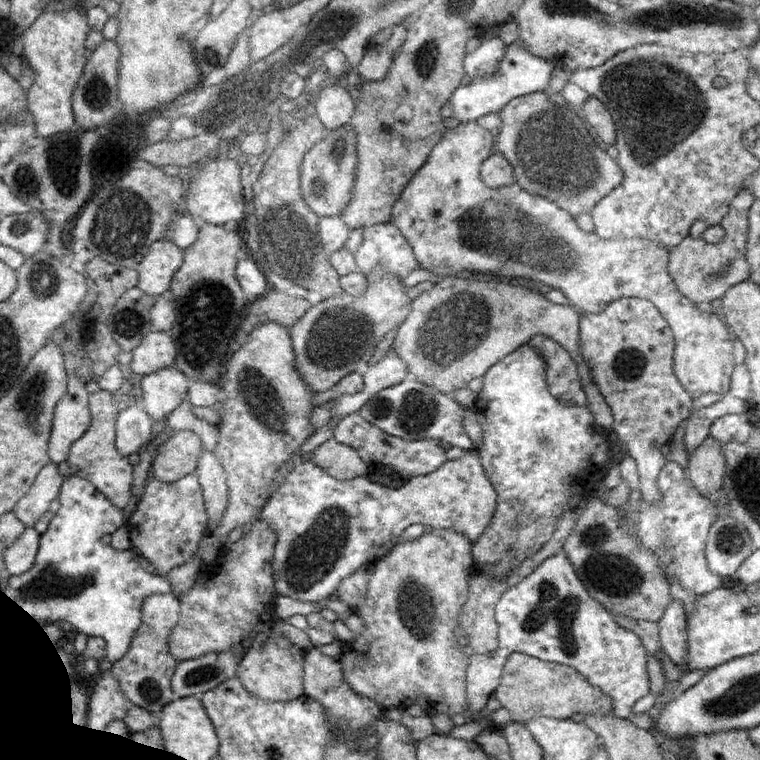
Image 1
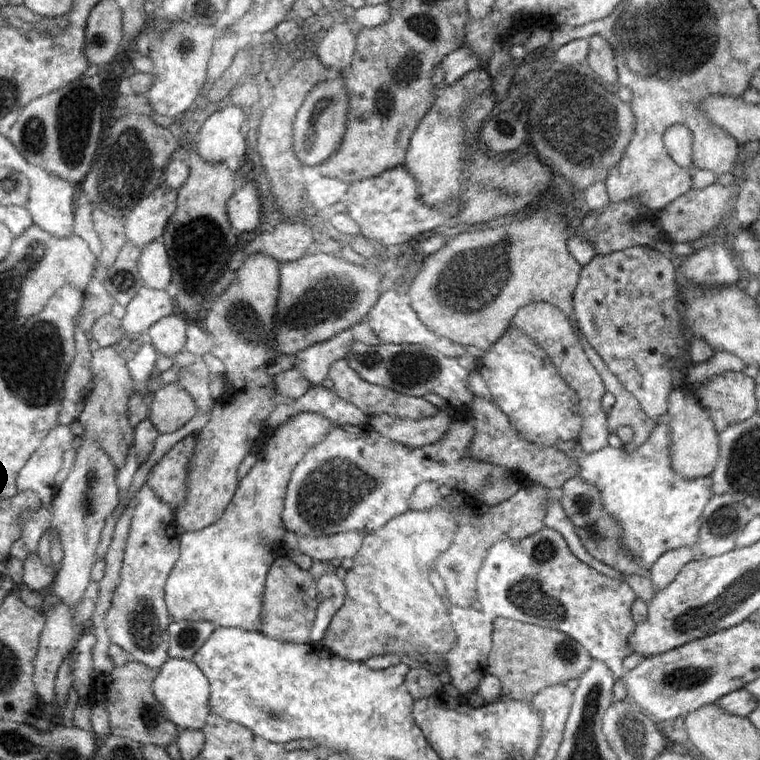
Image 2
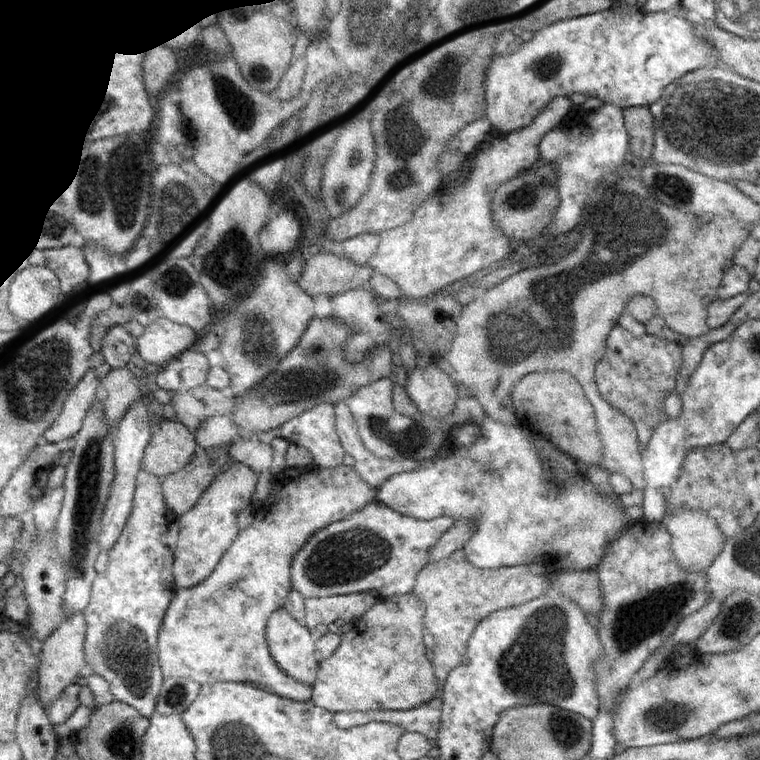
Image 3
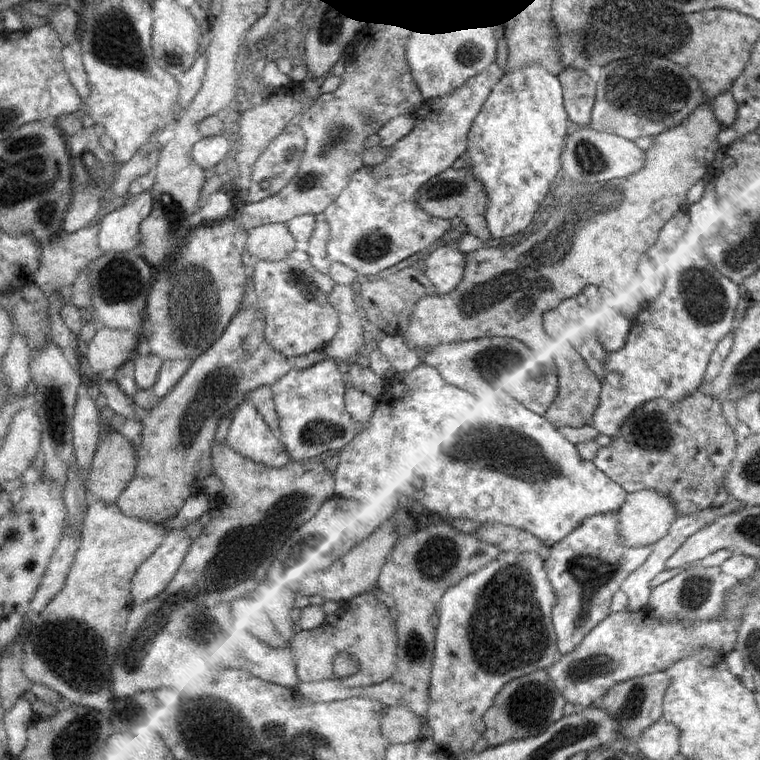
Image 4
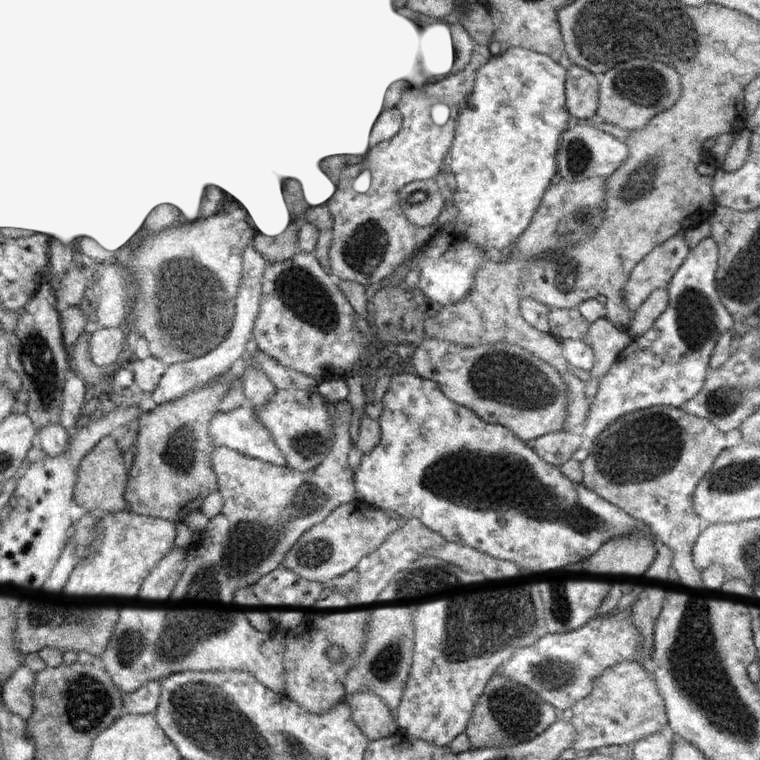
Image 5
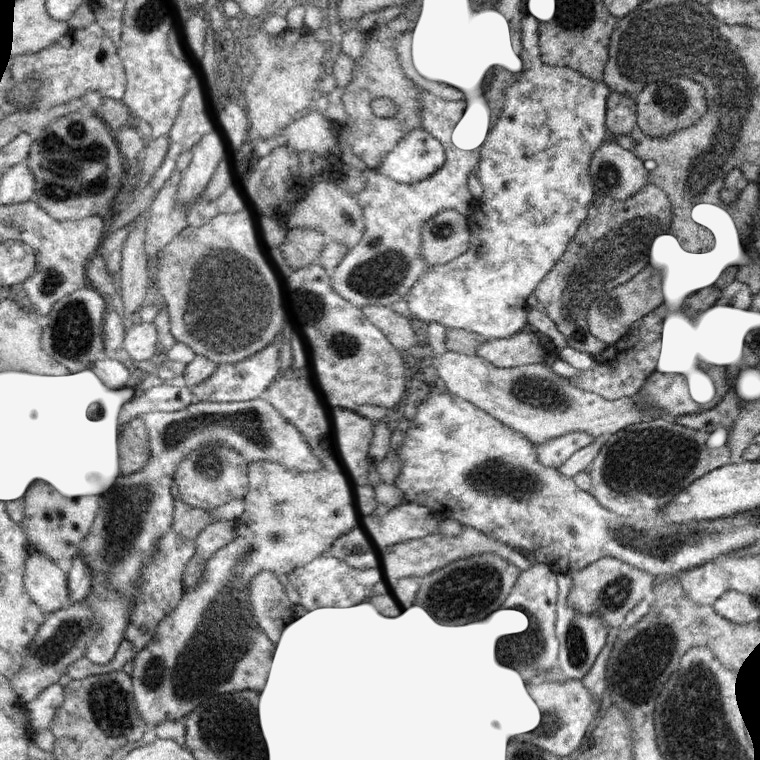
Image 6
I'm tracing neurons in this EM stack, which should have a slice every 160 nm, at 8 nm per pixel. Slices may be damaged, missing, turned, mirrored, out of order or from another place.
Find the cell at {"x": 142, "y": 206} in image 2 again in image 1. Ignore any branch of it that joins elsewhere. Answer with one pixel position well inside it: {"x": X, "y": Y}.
{"x": 155, "y": 273}

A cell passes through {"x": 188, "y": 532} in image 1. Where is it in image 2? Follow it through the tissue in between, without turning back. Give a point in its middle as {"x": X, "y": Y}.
{"x": 170, "y": 478}

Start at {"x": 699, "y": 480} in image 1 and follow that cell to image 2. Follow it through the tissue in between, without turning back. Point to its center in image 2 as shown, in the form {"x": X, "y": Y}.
{"x": 695, "y": 442}

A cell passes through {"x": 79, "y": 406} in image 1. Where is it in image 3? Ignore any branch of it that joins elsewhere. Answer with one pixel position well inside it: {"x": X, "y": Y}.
{"x": 84, "y": 397}

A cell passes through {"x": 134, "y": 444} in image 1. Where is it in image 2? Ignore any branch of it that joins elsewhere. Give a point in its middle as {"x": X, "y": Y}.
{"x": 142, "y": 369}

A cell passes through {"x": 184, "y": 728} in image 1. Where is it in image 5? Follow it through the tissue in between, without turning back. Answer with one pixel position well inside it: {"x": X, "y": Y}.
{"x": 136, "y": 754}

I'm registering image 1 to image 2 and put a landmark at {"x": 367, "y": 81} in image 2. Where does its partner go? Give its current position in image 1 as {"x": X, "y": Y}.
{"x": 361, "y": 123}

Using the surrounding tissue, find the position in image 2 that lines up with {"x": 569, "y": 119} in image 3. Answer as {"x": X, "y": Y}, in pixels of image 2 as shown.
{"x": 532, "y": 45}

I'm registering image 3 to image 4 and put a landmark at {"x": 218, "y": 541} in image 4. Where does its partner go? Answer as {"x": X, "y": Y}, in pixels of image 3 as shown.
{"x": 261, "y": 531}

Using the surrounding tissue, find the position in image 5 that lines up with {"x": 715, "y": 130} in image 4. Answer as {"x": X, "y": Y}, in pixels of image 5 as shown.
{"x": 726, "y": 128}

